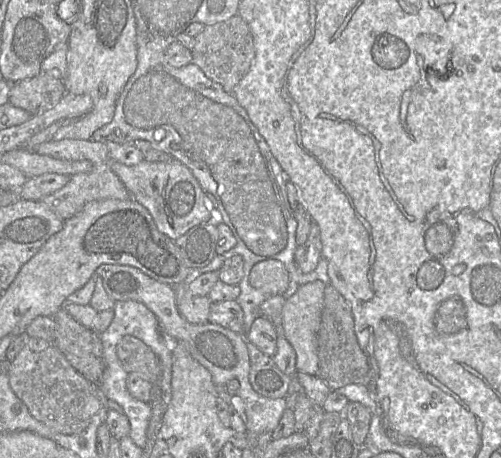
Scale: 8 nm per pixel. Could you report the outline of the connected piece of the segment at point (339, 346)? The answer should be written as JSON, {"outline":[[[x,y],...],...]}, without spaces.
{"outline":[[[330,284],[324,290],[323,309],[317,332],[319,368],[316,377],[322,379],[331,391],[349,384],[367,386],[370,382],[367,358],[360,349],[355,332],[350,305]]]}

